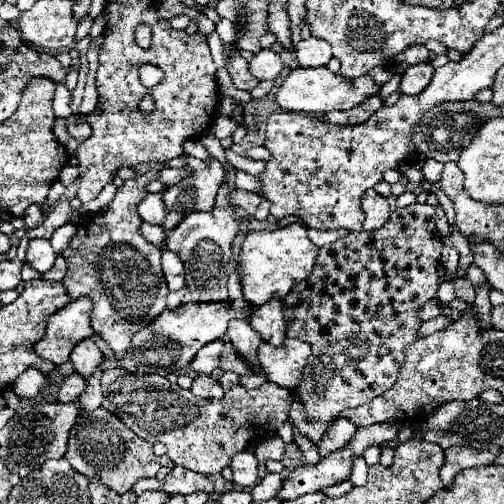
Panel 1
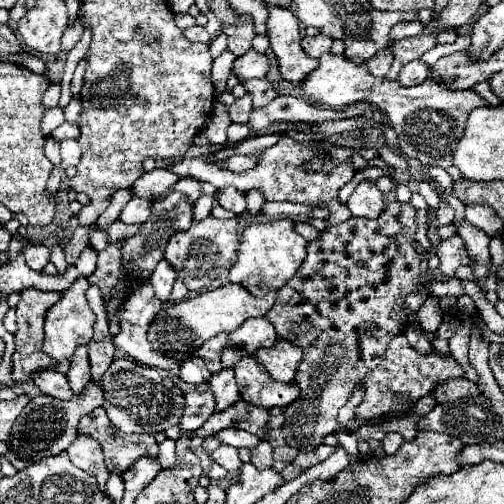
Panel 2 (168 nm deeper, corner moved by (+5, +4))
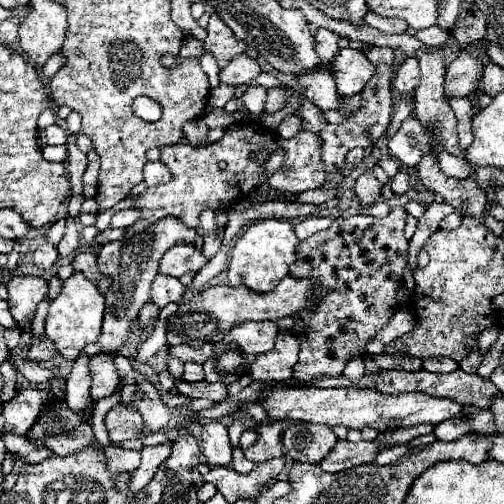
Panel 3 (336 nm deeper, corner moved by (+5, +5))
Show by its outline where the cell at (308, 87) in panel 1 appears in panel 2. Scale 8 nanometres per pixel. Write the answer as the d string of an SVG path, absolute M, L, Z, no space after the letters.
M324 54L320 58L320 66L302 82L302 90L330 108L342 108L352 102L370 102L380 106L380 110L390 118L390 126L398 134L398 148L402 156L414 158L426 166L452 166L452 152L456 150L470 112L478 106L488 106L474 90L448 90L434 80L426 80L420 86L404 88L398 82L390 82L384 78L376 78L368 72L366 64L356 66L354 62L346 62L344 54Z

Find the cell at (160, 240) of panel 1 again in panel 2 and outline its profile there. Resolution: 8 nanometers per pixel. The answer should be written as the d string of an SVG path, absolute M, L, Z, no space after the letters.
M114 222L110 228L108 228L108 244L116 242L116 240L122 240L126 236L134 236L138 234L140 226L130 226L130 224L124 224L124 222Z

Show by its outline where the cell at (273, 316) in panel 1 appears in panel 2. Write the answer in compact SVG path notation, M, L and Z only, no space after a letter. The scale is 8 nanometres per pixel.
M248 318L238 330L228 334L228 344L222 354L222 368L234 368L246 356L252 356L258 348L274 346L278 334L266 318Z

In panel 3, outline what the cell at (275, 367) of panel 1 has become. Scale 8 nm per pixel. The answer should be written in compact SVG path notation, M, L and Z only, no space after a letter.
M278 333L274 349L260 353L250 367L250 375L256 381L288 381L292 379L292 367L298 363L298 341L290 333Z

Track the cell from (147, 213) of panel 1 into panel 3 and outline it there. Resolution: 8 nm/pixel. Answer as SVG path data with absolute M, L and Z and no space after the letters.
M126 209L126 211L118 211L112 221L110 221L110 227L130 227L136 219L140 219L140 211L138 209Z

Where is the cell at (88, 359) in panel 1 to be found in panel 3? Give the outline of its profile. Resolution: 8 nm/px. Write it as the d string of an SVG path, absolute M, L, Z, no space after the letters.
M80 353L80 357L74 361L70 375L66 377L66 391L64 391L64 399L68 401L68 405L72 409L76 409L76 413L80 413L88 407L90 383L92 383L92 377L88 371L88 357L84 357L84 353Z

